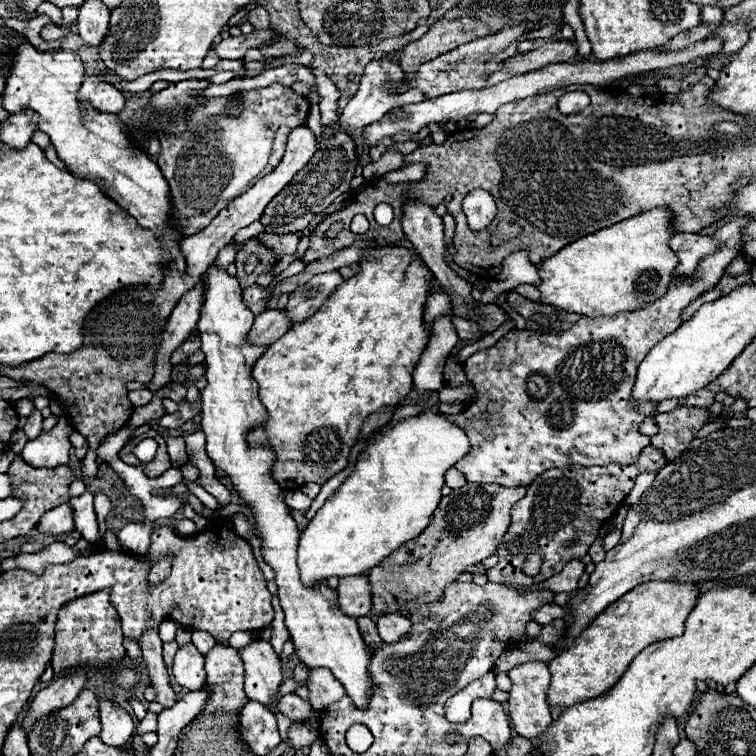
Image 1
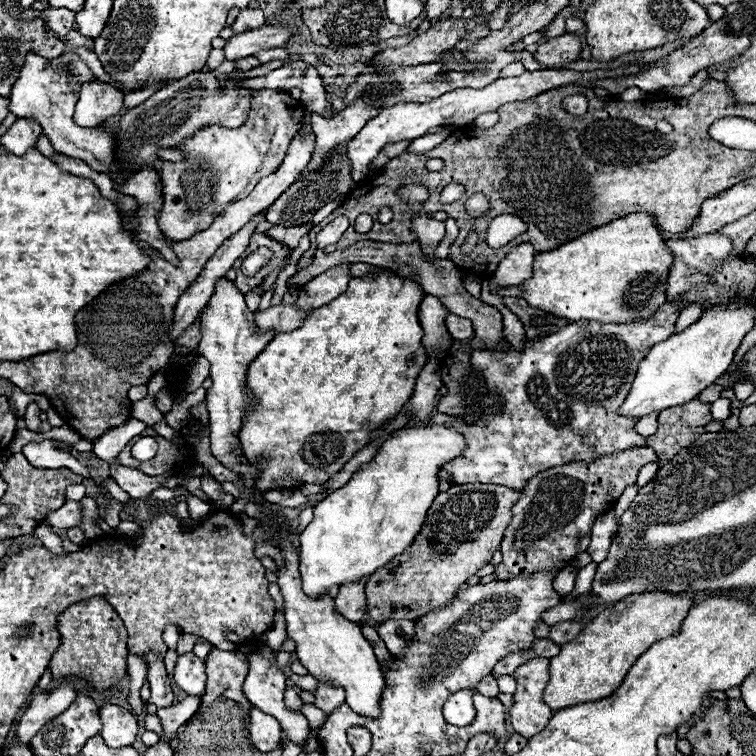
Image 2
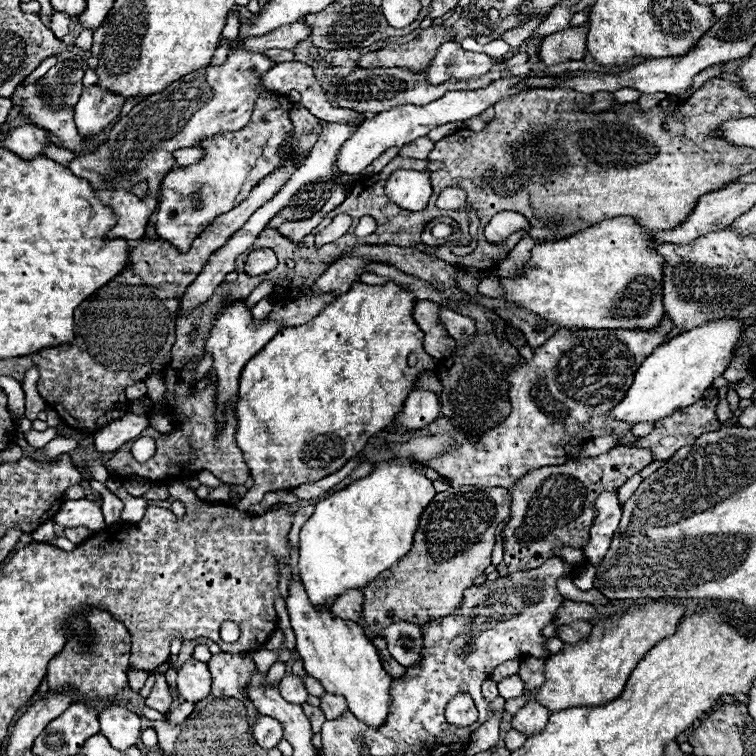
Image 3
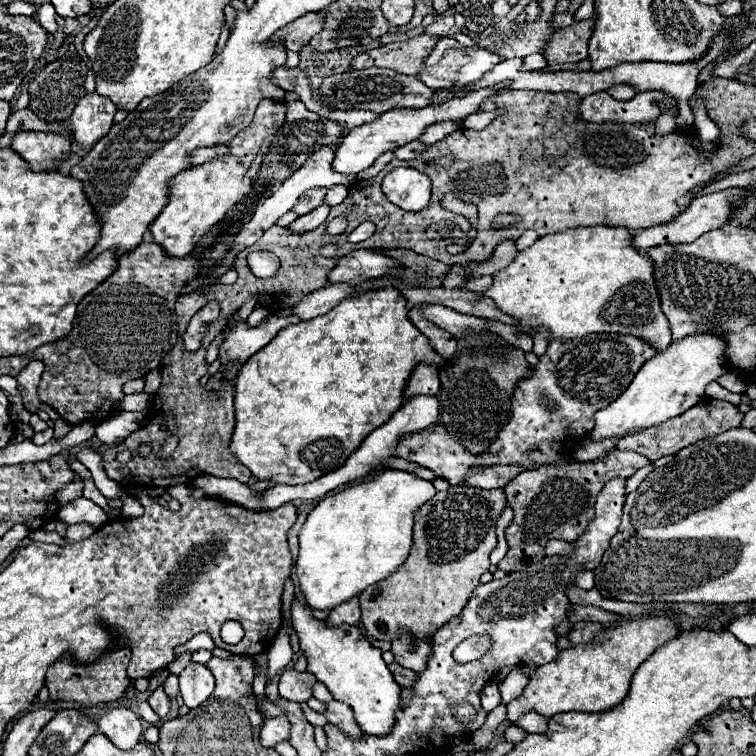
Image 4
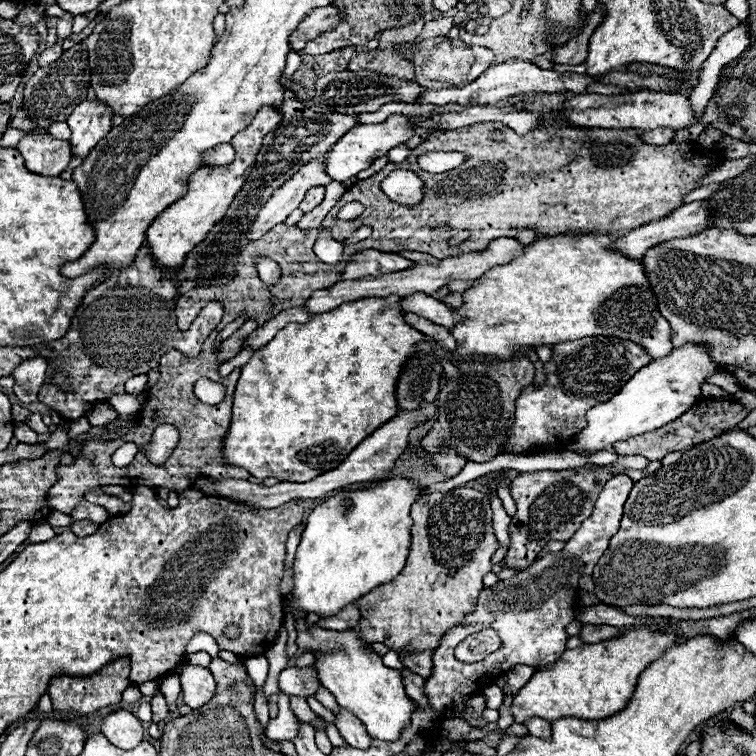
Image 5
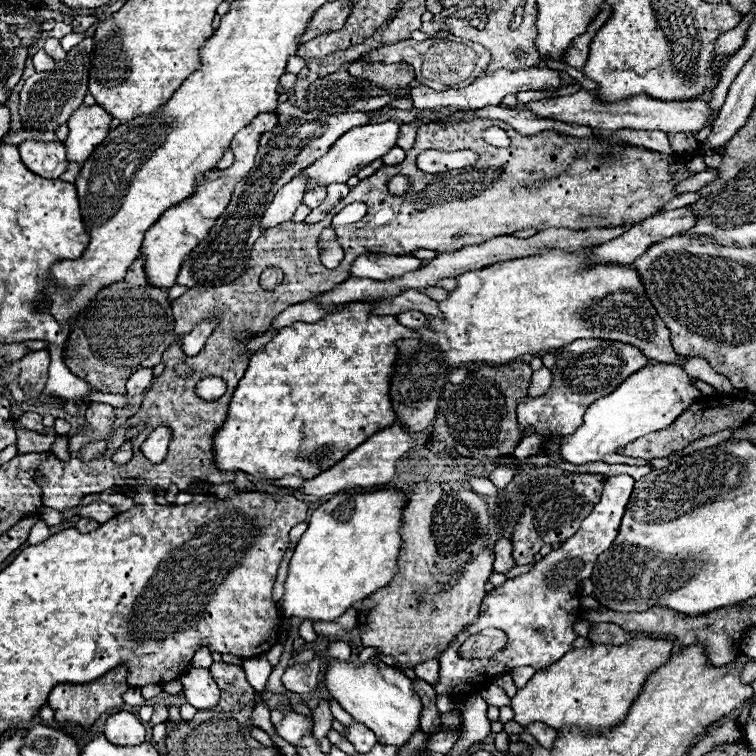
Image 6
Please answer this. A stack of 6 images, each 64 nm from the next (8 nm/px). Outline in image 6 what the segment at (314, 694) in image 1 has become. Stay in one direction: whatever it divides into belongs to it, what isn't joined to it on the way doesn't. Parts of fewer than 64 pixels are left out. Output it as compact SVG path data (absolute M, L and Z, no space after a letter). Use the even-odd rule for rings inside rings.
M352 722L344 728L346 728L346 738L348 738L348 742L352 742L356 752L368 752L372 748L372 744L376 744L376 738L364 724Z

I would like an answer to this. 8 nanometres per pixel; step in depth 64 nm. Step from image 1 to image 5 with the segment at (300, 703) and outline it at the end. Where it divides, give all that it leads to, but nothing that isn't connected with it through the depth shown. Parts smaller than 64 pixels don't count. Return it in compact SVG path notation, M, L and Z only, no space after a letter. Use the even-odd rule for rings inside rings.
M286 668L280 672L280 692L284 692L286 696L298 696L298 698L308 698L312 696L320 682L318 682L318 674L314 668Z

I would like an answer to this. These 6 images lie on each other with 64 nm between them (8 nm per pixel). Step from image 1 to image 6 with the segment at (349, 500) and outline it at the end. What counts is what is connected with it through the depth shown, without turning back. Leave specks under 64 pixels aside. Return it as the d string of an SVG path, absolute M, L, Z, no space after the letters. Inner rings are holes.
M396 486L378 488L366 494L340 492L310 514L308 530L298 540L294 548L294 556L290 560L288 578L286 578L286 594L278 602L286 618L298 616L302 620L306 618L336 620L352 604L368 598L372 592L376 592L376 588L384 588L388 580L396 576L398 558L402 550L400 528L404 524L404 508L408 502L408 496L404 492L406 490L396 488Z

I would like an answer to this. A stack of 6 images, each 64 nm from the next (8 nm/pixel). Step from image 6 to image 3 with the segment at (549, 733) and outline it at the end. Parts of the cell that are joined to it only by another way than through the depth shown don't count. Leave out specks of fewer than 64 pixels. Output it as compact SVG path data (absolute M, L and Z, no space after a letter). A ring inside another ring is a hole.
M528 700L512 718L512 728L522 732L524 736L540 734L546 728L550 710L538 704L536 700Z

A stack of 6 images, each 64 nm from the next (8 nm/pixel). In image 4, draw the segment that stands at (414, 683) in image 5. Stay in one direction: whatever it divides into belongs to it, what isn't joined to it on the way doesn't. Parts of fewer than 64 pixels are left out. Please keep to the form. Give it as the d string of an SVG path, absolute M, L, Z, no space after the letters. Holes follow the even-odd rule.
M396 662L388 664L388 670L392 672L394 680L396 680L400 686L410 686L410 684L414 684L414 680L416 680L416 674L414 674L412 670L406 670L406 668L402 668L402 666L396 664Z

